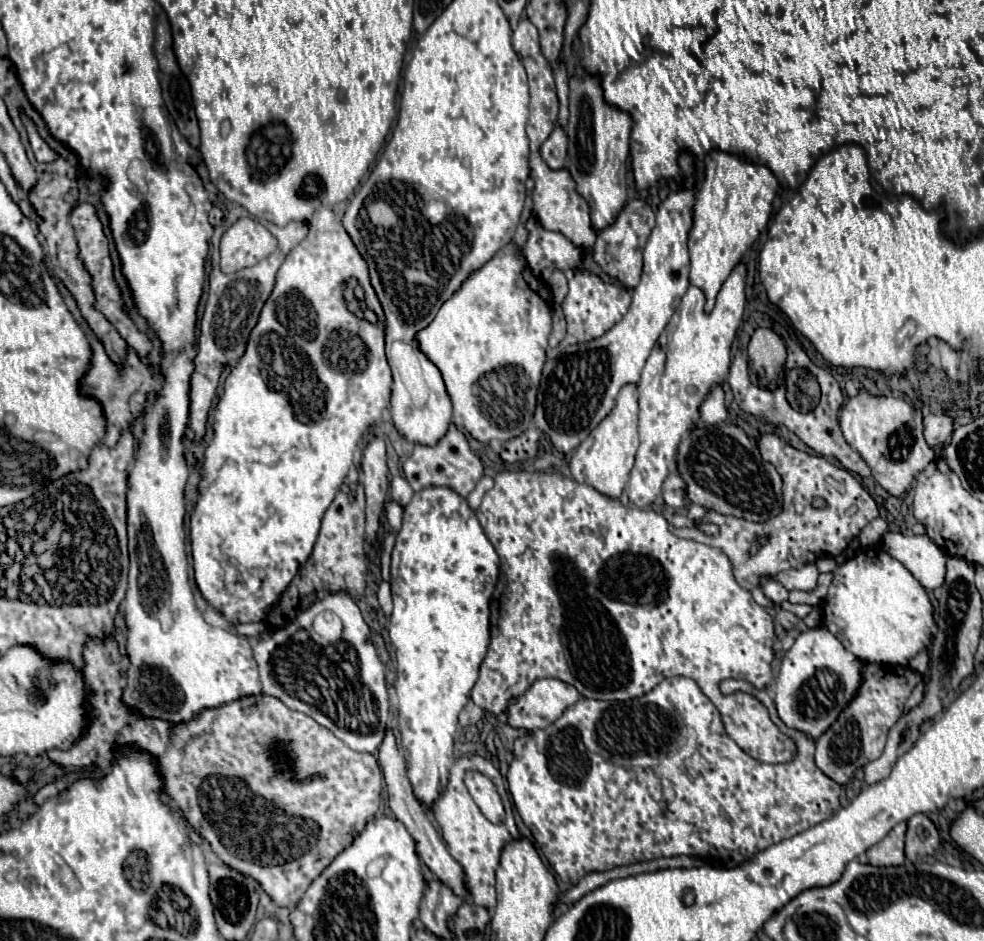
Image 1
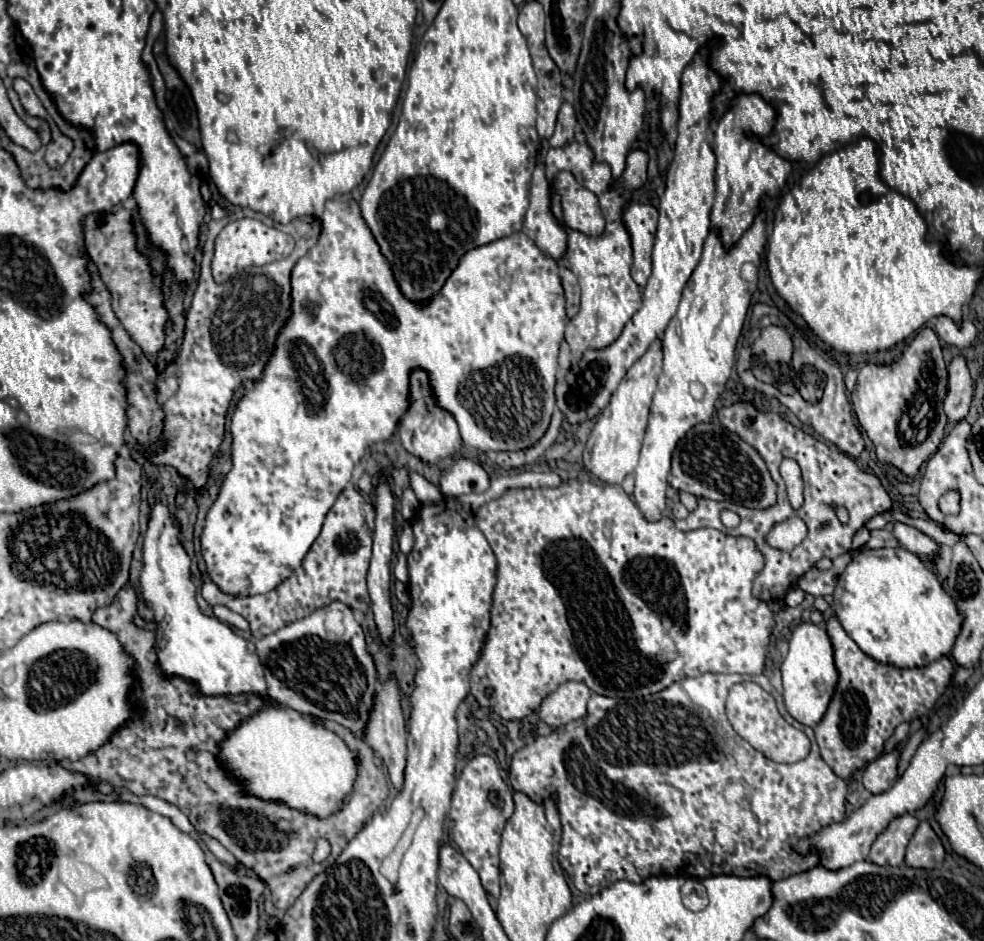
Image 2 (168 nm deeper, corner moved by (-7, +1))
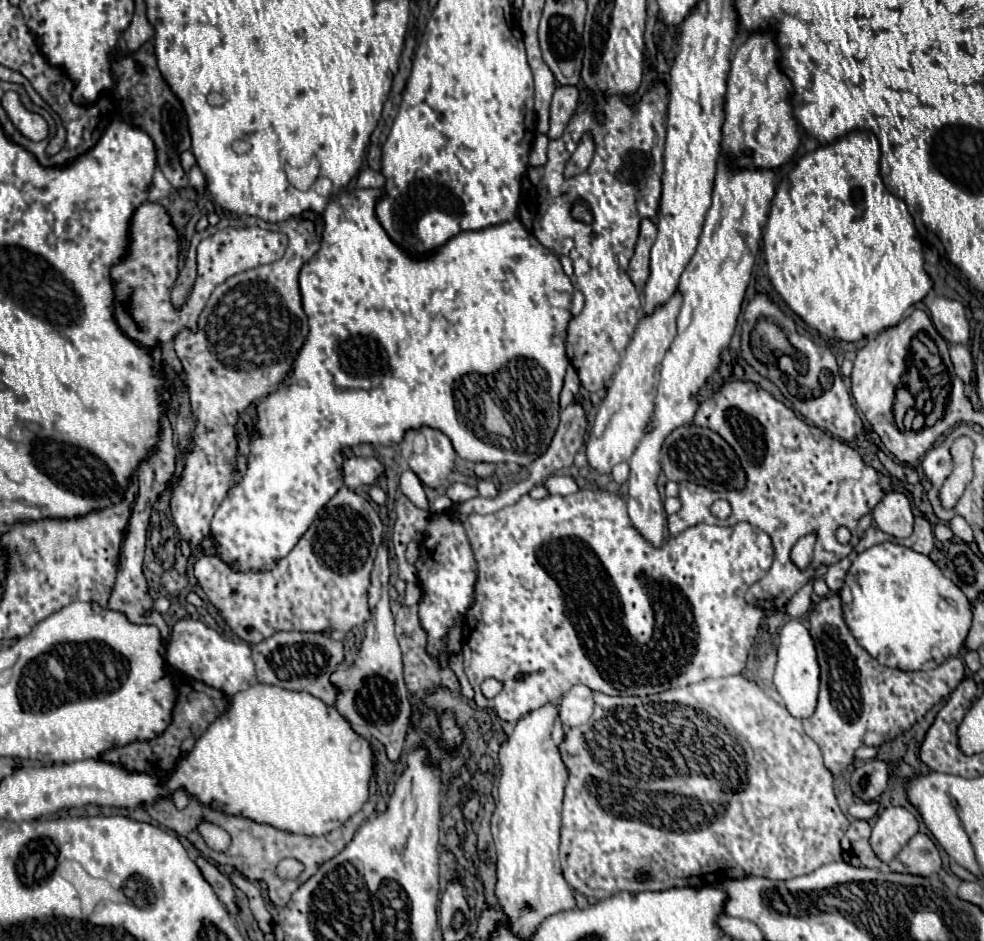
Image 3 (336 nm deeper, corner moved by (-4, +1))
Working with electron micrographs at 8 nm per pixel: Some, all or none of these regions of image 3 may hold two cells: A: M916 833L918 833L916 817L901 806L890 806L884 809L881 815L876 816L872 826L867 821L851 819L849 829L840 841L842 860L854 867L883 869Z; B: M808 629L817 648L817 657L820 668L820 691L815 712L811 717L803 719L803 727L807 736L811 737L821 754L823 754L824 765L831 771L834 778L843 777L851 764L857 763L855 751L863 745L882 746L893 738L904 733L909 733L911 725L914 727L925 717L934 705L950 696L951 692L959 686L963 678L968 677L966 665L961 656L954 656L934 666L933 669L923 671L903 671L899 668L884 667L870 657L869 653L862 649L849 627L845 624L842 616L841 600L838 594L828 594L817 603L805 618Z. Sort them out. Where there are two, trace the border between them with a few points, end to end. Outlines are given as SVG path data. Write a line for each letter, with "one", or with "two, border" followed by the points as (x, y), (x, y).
A: two, border (872, 826), (869, 833), (869, 847), (884, 865)
B: one

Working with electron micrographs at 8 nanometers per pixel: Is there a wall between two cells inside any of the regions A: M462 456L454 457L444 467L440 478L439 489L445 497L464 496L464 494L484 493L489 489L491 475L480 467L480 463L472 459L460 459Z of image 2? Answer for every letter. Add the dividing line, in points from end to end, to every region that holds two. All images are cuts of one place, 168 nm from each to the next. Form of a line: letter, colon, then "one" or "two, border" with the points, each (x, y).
A: one

